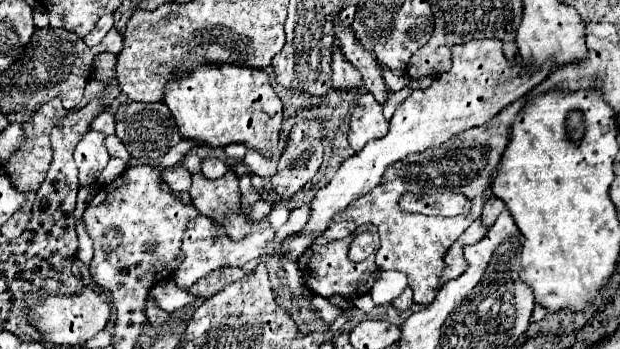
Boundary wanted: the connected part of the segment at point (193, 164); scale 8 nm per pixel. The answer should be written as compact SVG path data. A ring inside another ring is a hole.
M187 154L179 164L175 164L175 168L179 168L181 164L183 164L191 174L199 174L199 172L201 172L201 158L199 158L197 154Z

